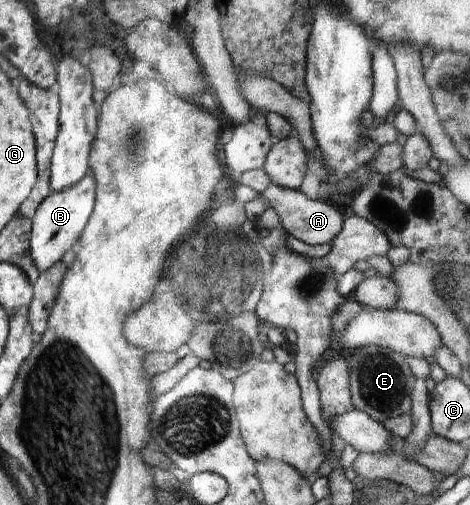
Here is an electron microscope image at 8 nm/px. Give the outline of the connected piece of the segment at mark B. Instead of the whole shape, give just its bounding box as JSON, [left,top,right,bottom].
[30,171,96,272]

